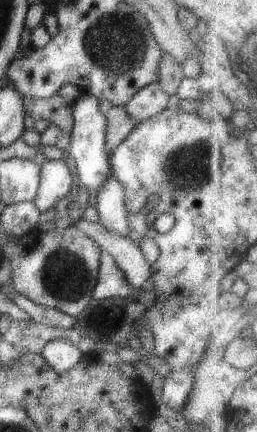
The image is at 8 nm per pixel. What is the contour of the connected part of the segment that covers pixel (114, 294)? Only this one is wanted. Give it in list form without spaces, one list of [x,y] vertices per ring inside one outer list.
[[[102,251],[99,260],[97,283],[92,294],[94,299],[104,300],[109,298],[128,298],[128,295],[132,294],[134,294],[134,298],[138,298],[136,294],[139,293],[127,281],[125,272],[116,264],[112,255]]]

